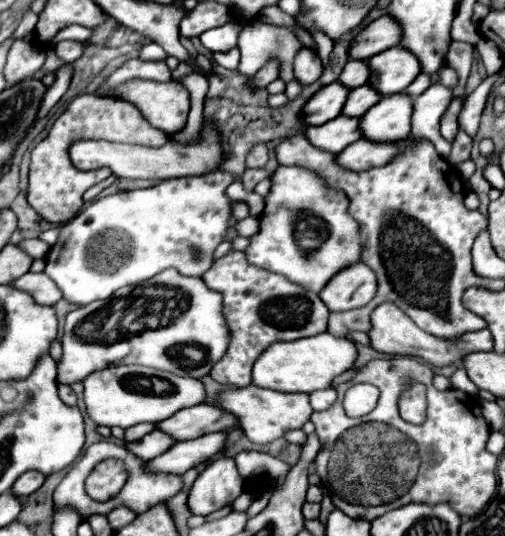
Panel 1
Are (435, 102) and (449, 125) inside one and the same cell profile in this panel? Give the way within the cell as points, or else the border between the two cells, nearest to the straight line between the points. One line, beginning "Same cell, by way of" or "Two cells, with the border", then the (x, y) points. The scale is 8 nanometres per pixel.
Two cells, with the border (452, 143), (448, 142), (441, 135), (440, 120), (442, 119), (442, 116), (446, 113), (446, 110), (449, 108), (450, 102), (453, 100), (453, 97)

